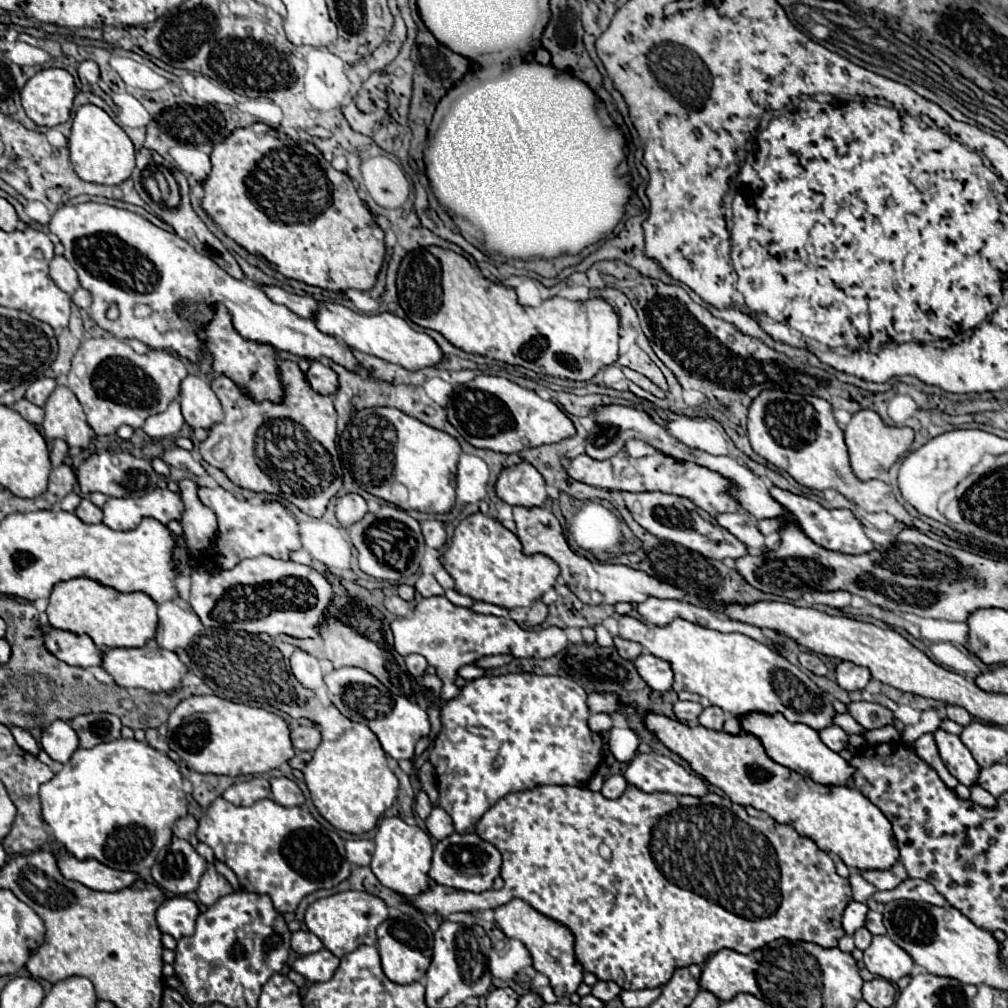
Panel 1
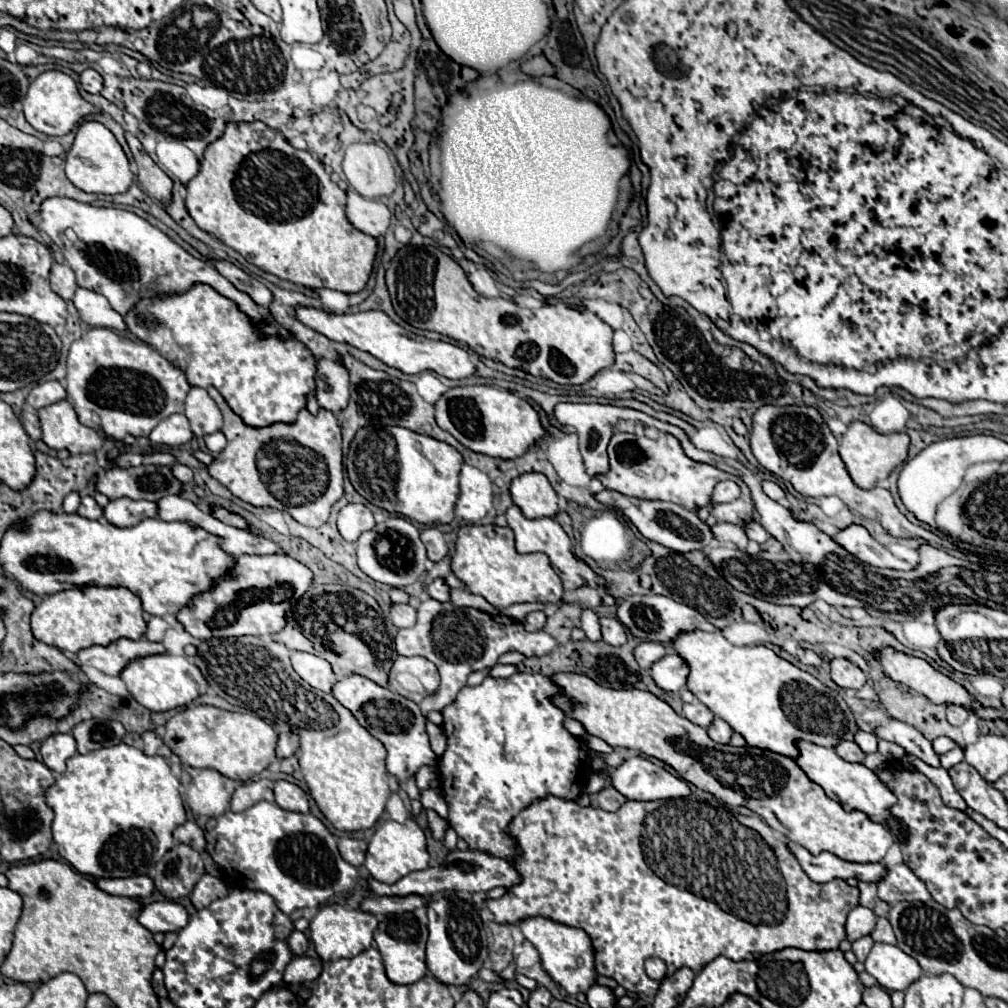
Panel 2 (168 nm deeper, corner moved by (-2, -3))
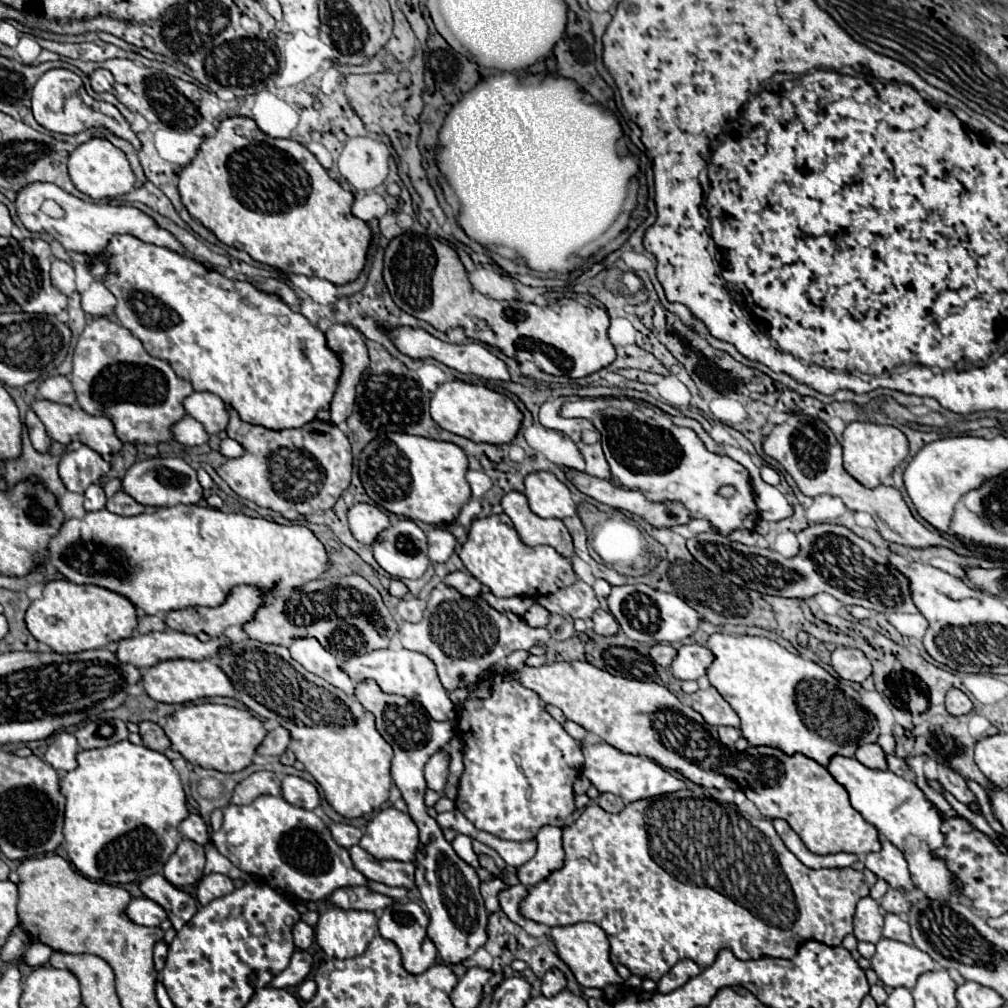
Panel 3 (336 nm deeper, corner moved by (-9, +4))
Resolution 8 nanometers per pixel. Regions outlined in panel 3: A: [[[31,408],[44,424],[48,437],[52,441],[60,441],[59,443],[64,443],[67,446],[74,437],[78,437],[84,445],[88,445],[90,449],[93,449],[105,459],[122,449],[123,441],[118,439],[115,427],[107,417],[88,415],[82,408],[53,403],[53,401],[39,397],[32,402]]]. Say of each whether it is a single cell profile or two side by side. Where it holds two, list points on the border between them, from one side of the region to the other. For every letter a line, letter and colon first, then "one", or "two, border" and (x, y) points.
A: one

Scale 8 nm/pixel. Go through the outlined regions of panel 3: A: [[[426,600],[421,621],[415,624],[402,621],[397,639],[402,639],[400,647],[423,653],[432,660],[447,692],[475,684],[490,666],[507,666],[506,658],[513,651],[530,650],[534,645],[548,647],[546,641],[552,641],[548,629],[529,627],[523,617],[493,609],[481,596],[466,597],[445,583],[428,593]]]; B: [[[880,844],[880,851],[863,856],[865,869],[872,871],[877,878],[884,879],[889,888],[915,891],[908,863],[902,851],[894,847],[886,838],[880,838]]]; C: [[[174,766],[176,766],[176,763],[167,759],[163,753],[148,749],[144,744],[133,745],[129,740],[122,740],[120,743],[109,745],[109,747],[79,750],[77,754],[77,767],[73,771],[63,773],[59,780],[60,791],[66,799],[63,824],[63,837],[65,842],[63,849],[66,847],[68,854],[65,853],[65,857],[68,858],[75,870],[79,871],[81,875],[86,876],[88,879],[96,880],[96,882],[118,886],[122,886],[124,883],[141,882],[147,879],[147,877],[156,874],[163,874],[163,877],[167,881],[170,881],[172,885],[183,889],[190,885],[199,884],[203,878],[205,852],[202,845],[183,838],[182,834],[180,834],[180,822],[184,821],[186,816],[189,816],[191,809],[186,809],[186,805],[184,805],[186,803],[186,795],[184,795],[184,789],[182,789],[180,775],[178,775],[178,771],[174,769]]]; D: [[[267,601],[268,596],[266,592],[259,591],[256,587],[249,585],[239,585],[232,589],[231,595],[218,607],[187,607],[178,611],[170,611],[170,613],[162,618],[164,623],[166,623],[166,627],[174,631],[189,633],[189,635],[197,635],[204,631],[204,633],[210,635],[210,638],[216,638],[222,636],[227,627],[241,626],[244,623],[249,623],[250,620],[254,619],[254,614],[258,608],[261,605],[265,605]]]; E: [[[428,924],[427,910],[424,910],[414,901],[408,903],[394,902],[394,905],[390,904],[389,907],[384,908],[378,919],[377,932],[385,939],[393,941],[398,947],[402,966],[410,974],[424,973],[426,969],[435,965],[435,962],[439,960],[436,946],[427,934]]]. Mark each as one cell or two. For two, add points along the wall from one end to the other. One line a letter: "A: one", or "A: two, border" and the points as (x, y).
A: one
B: one
C: two, border (183, 838), (163, 865), (163, 873)
D: one
E: one

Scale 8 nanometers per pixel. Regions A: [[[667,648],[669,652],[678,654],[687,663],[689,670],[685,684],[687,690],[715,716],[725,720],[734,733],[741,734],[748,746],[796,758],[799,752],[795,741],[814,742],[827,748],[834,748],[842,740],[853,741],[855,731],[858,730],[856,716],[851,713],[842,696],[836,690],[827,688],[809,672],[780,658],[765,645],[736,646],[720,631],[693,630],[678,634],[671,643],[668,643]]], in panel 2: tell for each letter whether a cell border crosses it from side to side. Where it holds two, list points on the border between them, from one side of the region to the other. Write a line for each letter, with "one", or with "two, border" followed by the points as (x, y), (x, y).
A: one

